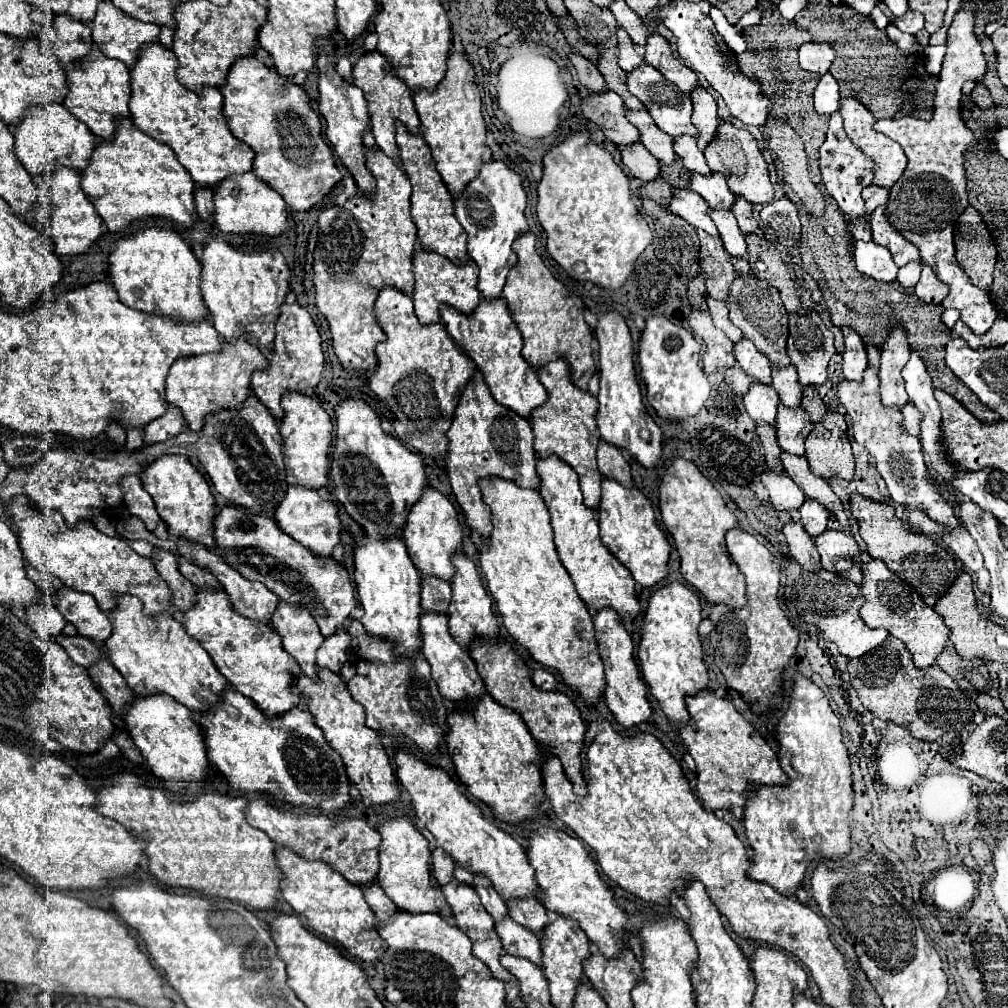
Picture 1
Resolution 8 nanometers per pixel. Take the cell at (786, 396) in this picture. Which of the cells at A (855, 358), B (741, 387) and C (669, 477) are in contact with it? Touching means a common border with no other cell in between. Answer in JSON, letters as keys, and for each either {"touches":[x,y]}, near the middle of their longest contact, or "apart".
{"A":"apart","B":"apart","C":"apart"}

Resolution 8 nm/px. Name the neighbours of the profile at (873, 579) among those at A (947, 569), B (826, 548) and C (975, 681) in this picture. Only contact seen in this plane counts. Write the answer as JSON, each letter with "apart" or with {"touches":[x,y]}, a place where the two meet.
{"A":{"touches":[904,581]},"B":{"touches":[862,574]},"C":{"touches":[940,652]}}

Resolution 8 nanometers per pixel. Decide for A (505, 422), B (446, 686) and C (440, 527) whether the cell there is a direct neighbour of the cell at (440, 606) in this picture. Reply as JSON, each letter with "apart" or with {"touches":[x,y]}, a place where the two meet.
{"A":"apart","B":{"touches":[435,612]},"C":{"touches":[436,577]}}

